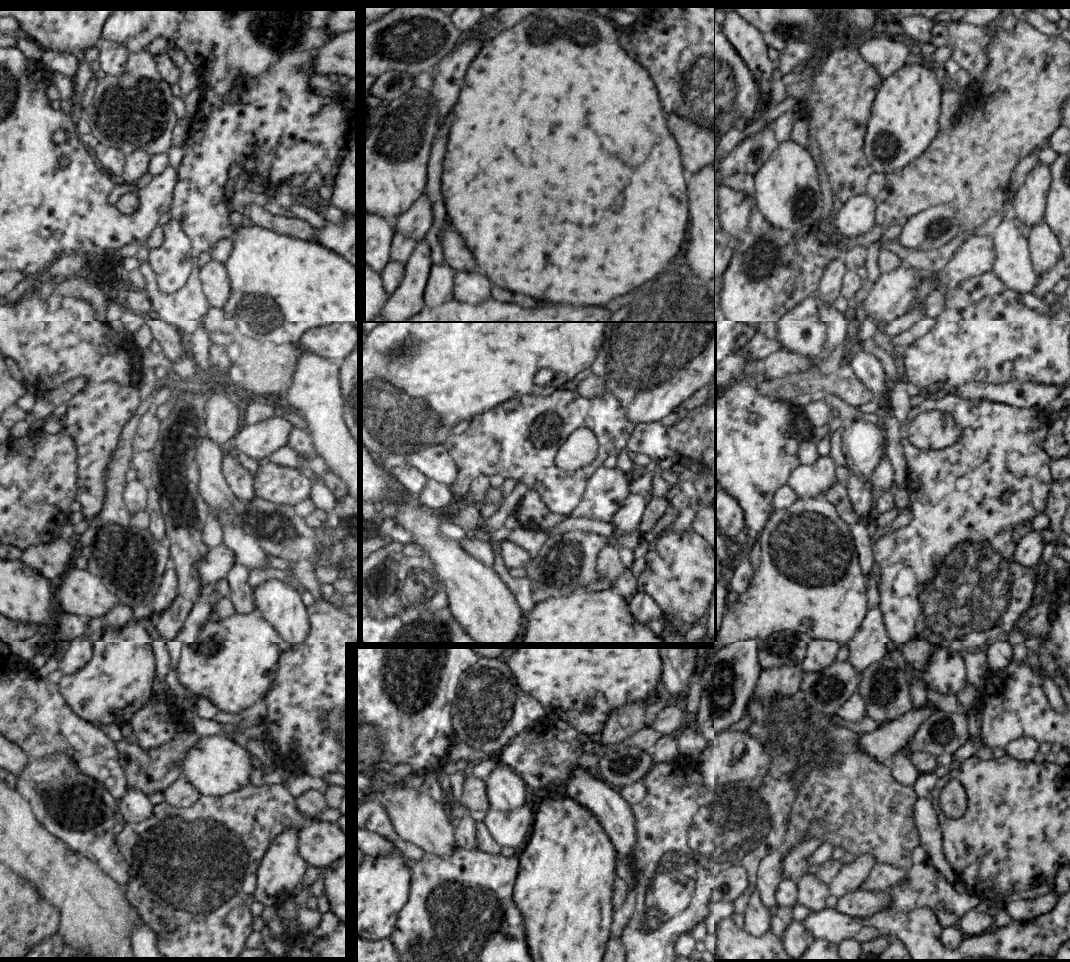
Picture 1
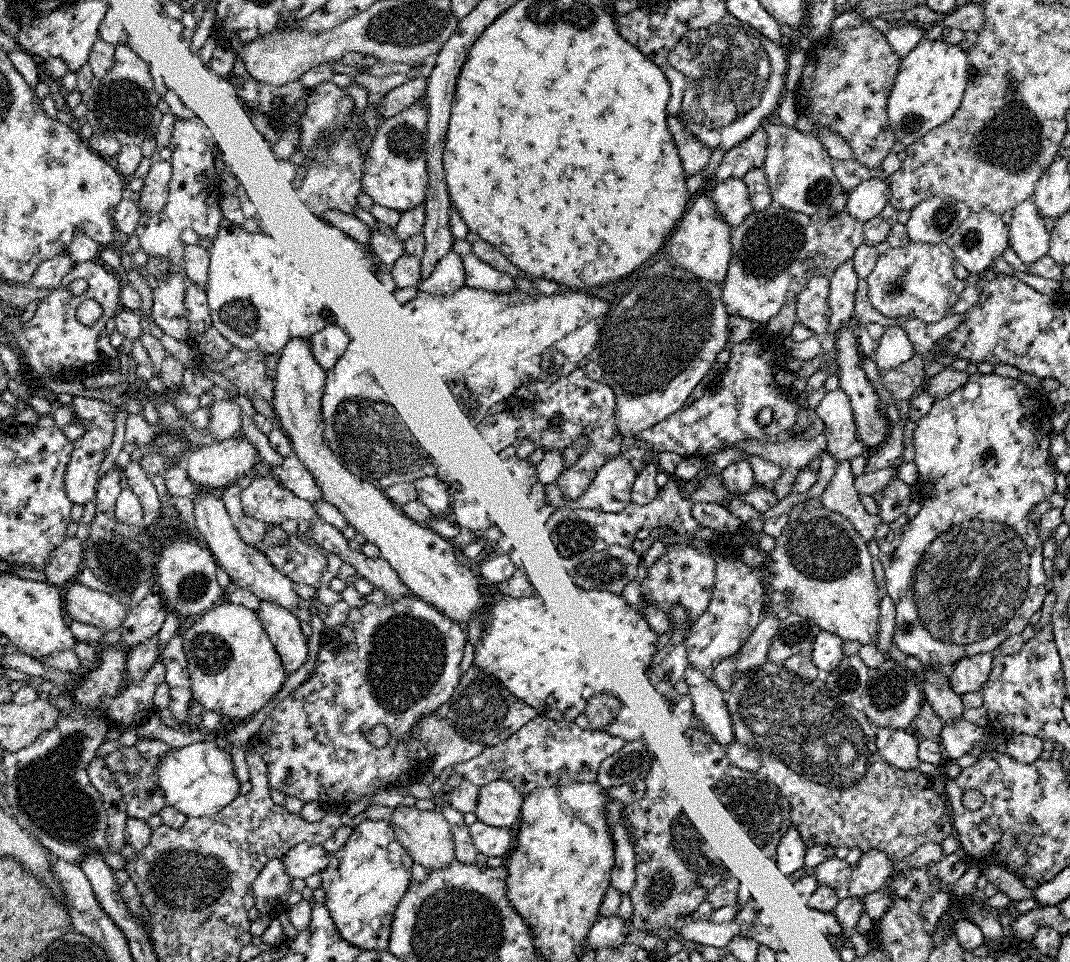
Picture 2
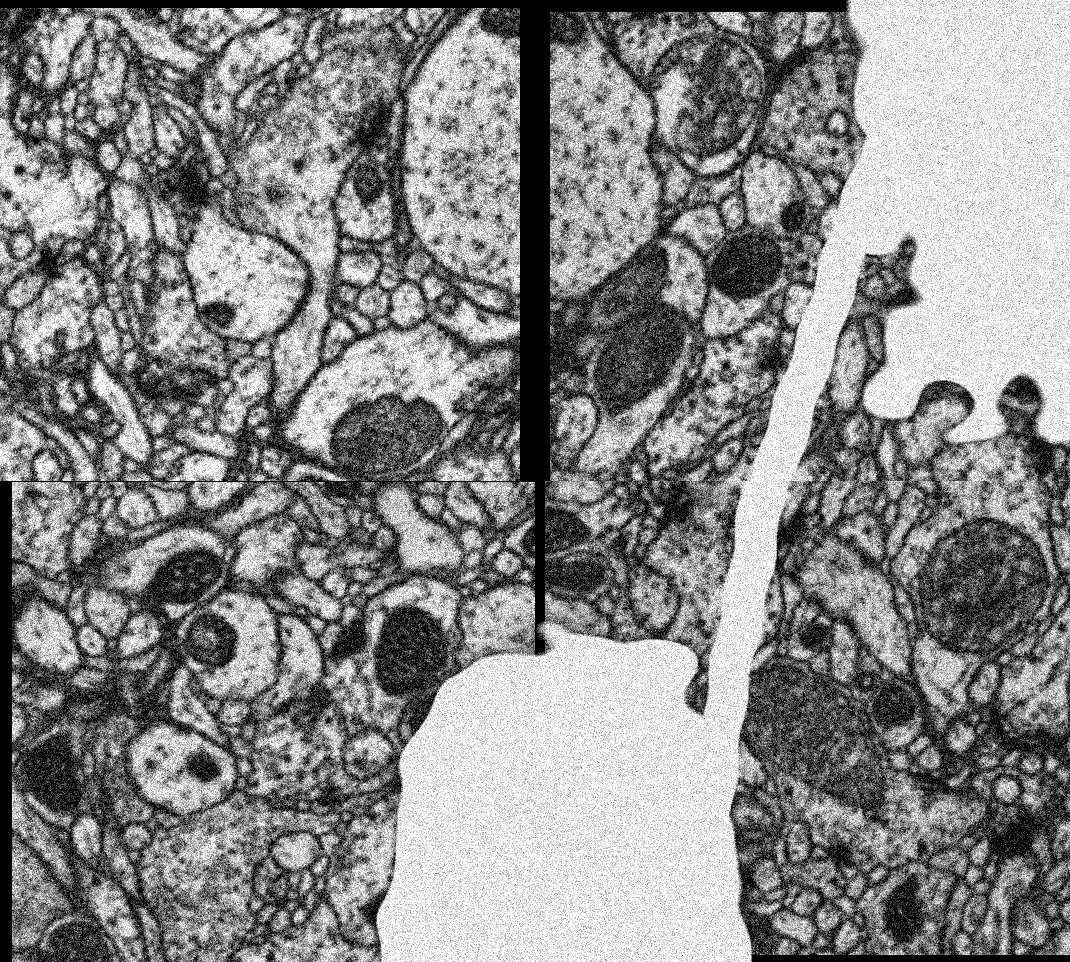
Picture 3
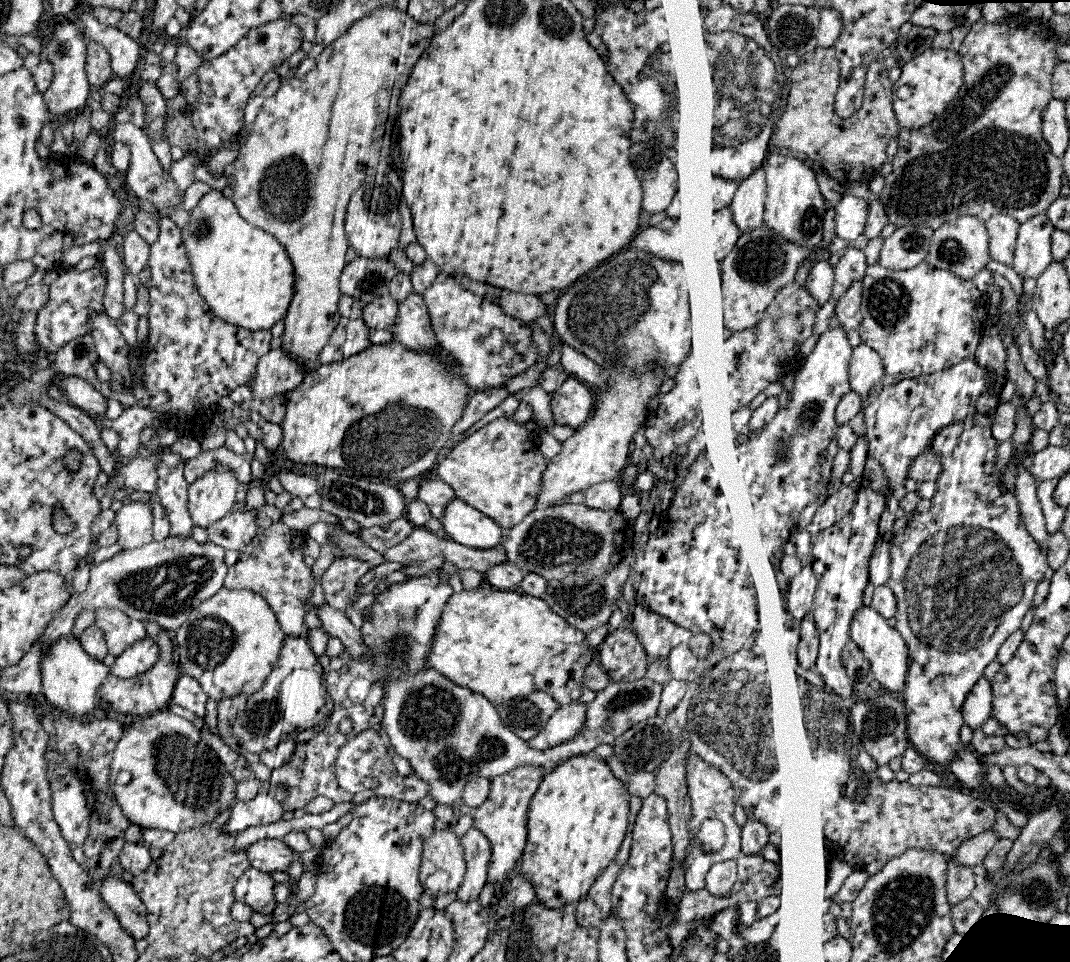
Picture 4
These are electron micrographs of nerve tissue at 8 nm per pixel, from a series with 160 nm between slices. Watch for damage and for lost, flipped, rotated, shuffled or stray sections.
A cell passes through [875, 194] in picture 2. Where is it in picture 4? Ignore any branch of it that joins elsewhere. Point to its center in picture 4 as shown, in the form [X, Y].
[851, 214]

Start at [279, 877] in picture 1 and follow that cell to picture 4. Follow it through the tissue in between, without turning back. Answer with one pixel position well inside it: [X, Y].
[255, 888]

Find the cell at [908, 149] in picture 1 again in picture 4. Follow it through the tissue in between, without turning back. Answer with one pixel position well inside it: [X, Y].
[934, 78]

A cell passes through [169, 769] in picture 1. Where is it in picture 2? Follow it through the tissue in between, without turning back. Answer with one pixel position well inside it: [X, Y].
[136, 769]

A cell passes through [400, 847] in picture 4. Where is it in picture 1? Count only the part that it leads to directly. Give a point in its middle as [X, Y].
[368, 900]

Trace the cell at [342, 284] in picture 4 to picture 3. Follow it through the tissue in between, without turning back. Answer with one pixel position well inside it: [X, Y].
[358, 269]

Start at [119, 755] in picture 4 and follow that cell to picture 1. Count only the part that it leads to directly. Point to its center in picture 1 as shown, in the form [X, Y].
[217, 766]

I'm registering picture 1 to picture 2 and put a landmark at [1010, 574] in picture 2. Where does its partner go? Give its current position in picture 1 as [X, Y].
[1001, 582]

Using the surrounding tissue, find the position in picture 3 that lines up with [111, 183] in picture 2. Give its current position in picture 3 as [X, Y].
[94, 180]

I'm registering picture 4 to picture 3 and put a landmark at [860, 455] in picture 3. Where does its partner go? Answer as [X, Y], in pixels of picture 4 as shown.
[840, 438]

